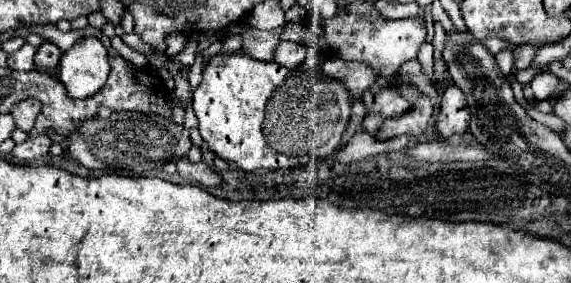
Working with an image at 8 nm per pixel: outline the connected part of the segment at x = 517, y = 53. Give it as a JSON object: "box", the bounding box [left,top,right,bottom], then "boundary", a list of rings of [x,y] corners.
{"box":[514,46,536,70],"boundary":[[[520,46],[514,50],[514,70],[526,70],[534,60],[536,50],[532,46]]]}

